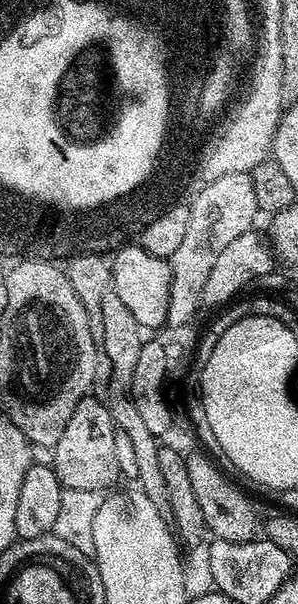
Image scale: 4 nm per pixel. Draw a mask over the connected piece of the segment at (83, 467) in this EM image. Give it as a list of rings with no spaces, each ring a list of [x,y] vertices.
[[[100,401],[94,406],[94,414],[88,406],[79,405],[77,414],[69,417],[62,434],[55,440],[52,448],[52,467],[63,489],[107,491],[118,476],[118,456],[114,434],[116,427],[112,422],[107,405]]]

